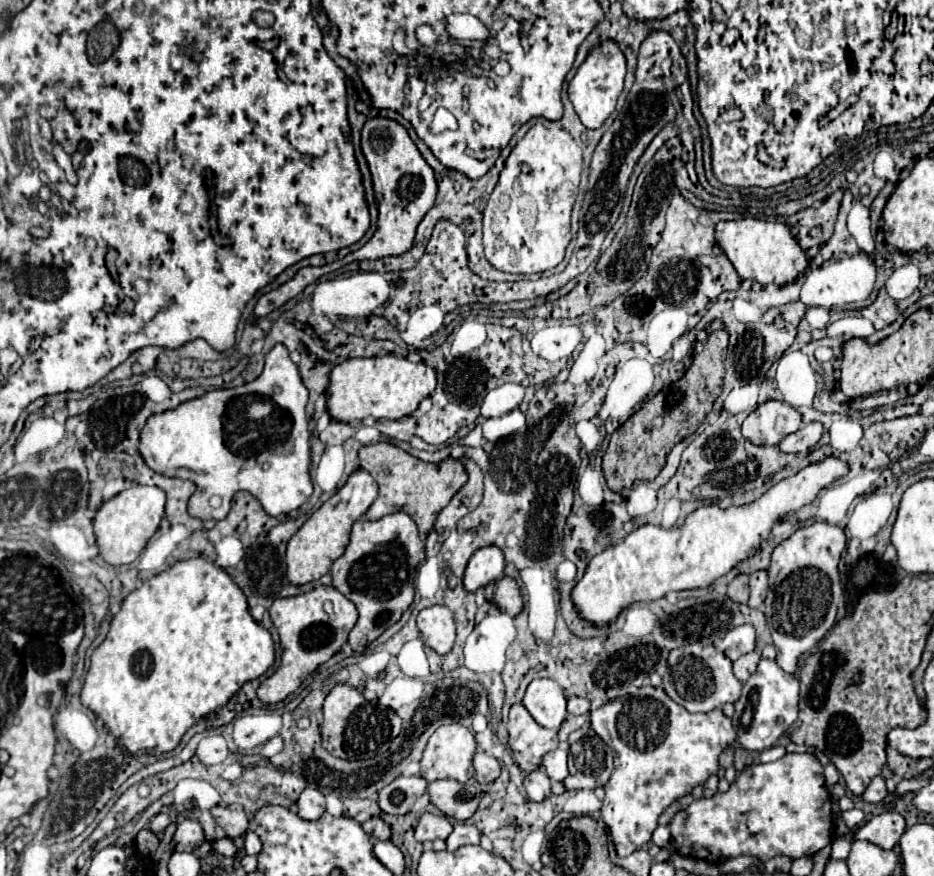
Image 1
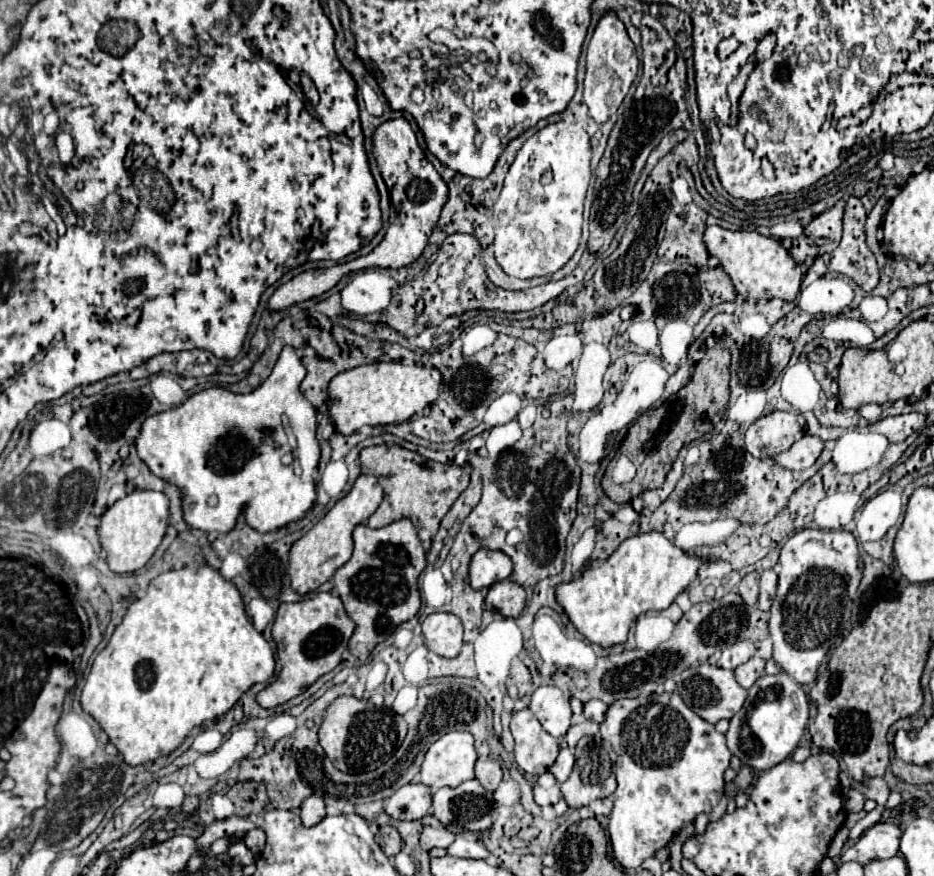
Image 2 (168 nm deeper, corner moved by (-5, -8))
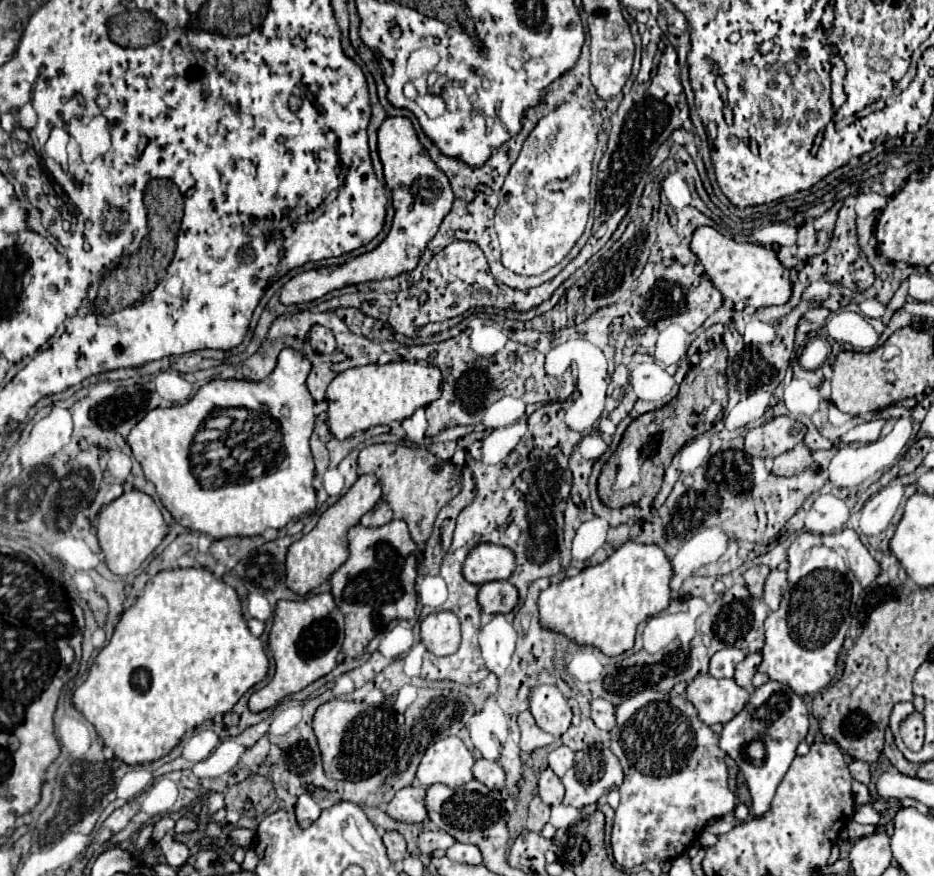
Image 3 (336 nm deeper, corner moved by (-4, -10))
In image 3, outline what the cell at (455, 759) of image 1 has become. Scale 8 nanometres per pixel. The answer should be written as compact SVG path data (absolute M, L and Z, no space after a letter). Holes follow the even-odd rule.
M448 736L426 750L416 778L422 786L446 784L448 788L458 788L474 778L472 766L474 756L466 744L456 736Z

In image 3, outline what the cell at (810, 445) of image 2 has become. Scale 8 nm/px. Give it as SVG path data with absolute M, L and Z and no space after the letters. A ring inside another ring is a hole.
M800 442L792 450L774 458L772 474L794 476L794 474L800 474L802 470L806 470L810 464L812 464L812 450L804 442Z

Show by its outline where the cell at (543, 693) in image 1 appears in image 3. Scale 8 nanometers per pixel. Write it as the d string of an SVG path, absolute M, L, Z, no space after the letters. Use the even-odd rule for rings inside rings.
M536 686L530 696L530 712L536 724L556 738L570 728L572 710L556 686Z

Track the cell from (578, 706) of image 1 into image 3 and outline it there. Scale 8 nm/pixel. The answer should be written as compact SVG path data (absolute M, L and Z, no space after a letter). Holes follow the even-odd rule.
M602 698L592 700L590 704L590 718L600 730L612 730L616 726L616 716L614 716L614 706Z

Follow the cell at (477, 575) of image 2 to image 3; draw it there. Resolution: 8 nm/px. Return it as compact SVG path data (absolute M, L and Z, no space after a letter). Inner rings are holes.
M478 544L464 562L464 578L476 586L494 580L508 580L514 572L514 554L496 544Z

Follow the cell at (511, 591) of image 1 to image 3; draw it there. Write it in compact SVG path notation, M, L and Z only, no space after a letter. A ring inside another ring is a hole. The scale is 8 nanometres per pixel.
M508 580L486 582L480 586L478 604L486 614L508 614L518 604L518 590Z

